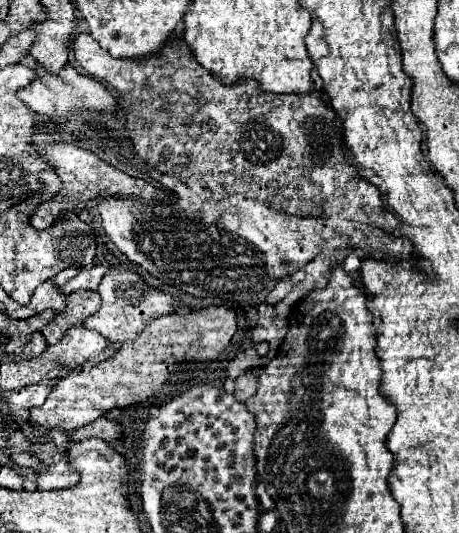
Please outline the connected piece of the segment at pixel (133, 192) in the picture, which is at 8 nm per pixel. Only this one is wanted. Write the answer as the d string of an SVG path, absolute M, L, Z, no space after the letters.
M53 144L47 146L43 152L43 158L55 168L55 172L59 174L63 186L59 192L57 200L49 200L37 206L37 212L31 216L31 226L37 230L47 230L49 226L53 226L65 212L79 212L85 210L85 202L95 200L95 198L143 198L143 200L163 200L165 192L161 188L151 186L145 180L133 178L121 170L117 170L115 166L103 162L101 158L97 158L95 154L83 150L83 148L75 148L71 144Z

